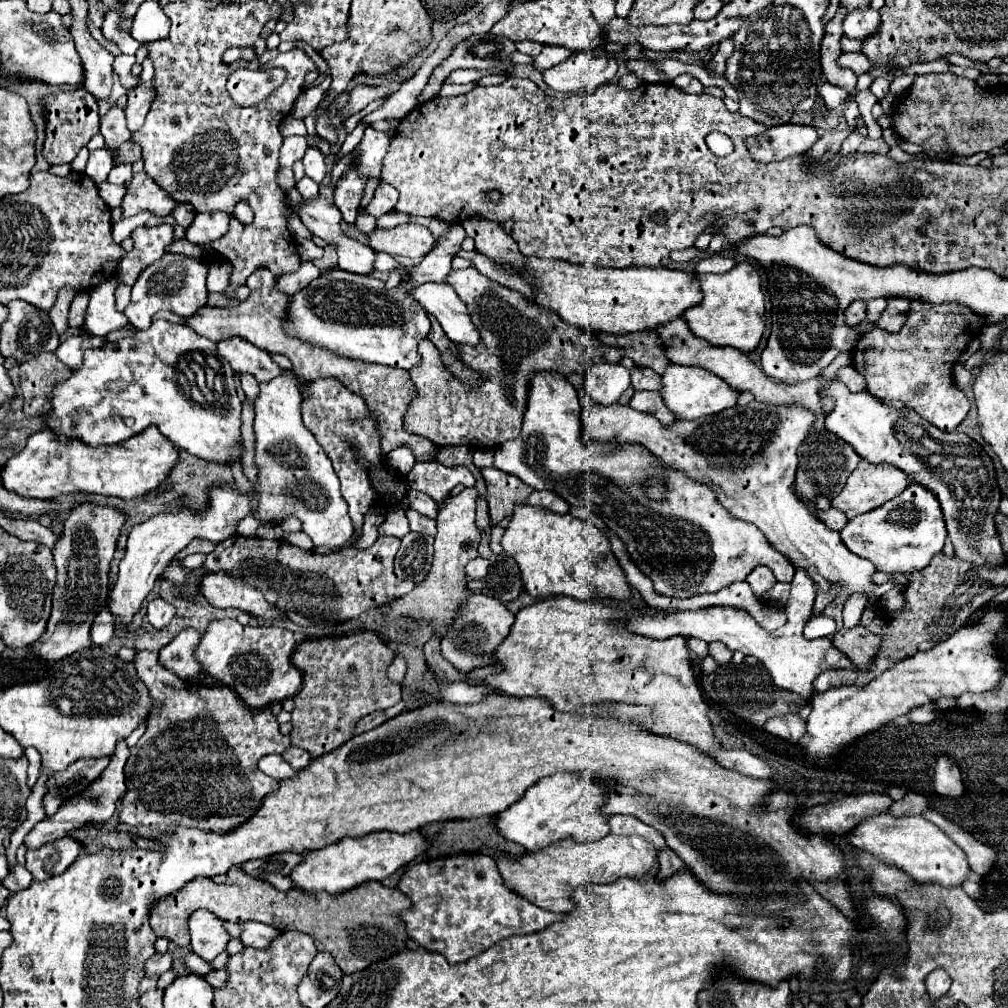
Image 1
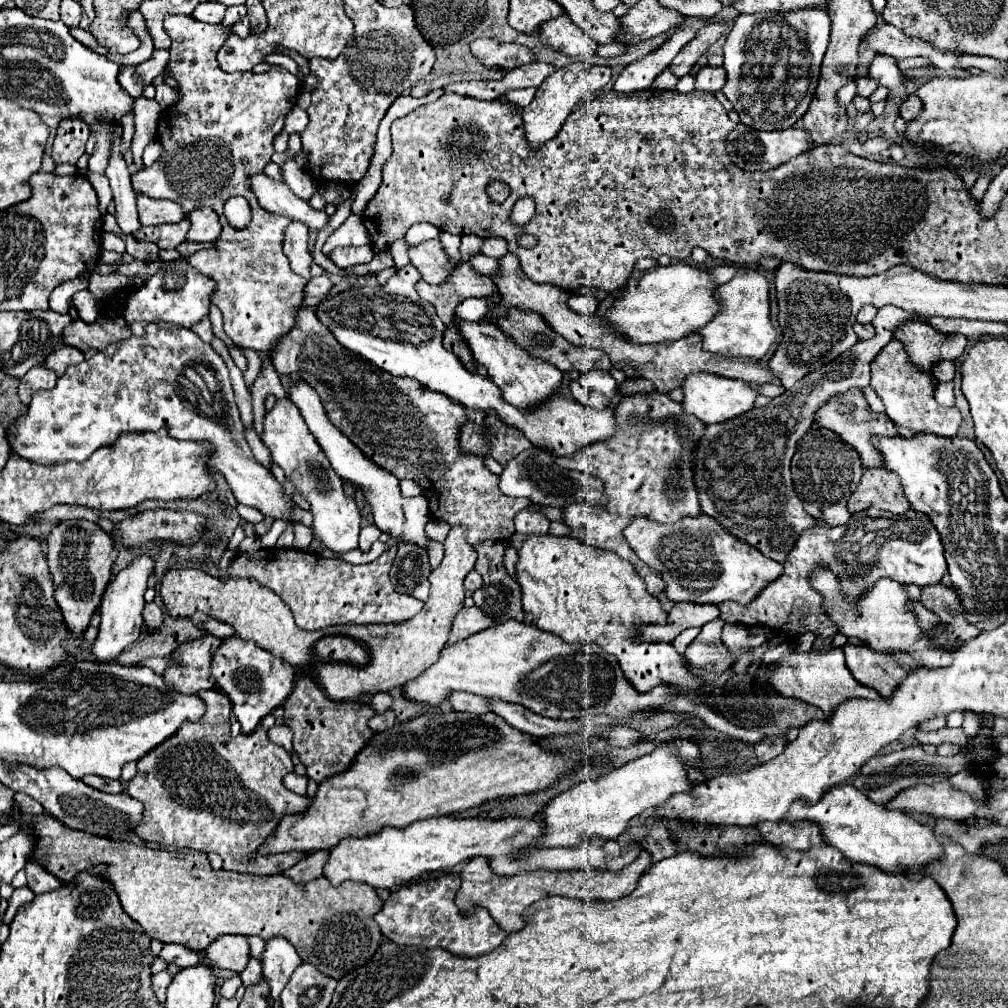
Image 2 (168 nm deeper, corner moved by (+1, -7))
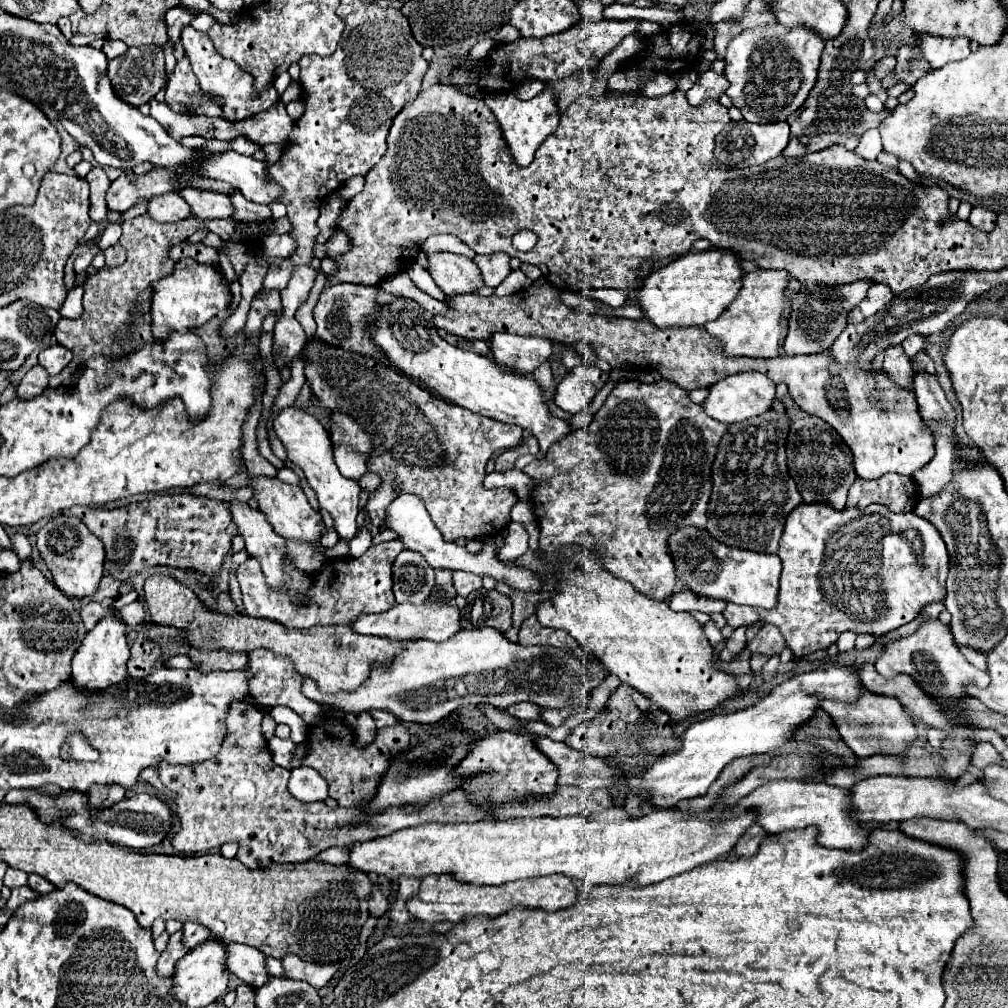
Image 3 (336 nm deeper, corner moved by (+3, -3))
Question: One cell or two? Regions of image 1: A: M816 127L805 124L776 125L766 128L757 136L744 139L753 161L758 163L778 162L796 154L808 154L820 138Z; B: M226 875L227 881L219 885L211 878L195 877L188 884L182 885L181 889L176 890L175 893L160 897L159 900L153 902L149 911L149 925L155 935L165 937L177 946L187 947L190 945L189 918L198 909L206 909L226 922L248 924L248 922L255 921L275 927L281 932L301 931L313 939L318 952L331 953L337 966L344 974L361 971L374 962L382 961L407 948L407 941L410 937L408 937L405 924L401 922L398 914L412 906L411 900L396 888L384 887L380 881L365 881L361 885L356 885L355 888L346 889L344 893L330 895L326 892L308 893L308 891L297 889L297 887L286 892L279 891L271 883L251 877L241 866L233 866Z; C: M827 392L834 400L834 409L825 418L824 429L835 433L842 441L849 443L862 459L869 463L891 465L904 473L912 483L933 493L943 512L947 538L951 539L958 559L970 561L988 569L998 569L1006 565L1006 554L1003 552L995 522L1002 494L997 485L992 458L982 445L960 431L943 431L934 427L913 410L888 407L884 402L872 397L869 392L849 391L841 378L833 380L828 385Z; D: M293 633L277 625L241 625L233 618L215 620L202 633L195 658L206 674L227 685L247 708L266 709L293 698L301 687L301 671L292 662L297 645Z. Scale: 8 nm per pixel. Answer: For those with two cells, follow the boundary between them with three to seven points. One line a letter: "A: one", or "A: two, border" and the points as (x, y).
A: one
B: one
C: one
D: one

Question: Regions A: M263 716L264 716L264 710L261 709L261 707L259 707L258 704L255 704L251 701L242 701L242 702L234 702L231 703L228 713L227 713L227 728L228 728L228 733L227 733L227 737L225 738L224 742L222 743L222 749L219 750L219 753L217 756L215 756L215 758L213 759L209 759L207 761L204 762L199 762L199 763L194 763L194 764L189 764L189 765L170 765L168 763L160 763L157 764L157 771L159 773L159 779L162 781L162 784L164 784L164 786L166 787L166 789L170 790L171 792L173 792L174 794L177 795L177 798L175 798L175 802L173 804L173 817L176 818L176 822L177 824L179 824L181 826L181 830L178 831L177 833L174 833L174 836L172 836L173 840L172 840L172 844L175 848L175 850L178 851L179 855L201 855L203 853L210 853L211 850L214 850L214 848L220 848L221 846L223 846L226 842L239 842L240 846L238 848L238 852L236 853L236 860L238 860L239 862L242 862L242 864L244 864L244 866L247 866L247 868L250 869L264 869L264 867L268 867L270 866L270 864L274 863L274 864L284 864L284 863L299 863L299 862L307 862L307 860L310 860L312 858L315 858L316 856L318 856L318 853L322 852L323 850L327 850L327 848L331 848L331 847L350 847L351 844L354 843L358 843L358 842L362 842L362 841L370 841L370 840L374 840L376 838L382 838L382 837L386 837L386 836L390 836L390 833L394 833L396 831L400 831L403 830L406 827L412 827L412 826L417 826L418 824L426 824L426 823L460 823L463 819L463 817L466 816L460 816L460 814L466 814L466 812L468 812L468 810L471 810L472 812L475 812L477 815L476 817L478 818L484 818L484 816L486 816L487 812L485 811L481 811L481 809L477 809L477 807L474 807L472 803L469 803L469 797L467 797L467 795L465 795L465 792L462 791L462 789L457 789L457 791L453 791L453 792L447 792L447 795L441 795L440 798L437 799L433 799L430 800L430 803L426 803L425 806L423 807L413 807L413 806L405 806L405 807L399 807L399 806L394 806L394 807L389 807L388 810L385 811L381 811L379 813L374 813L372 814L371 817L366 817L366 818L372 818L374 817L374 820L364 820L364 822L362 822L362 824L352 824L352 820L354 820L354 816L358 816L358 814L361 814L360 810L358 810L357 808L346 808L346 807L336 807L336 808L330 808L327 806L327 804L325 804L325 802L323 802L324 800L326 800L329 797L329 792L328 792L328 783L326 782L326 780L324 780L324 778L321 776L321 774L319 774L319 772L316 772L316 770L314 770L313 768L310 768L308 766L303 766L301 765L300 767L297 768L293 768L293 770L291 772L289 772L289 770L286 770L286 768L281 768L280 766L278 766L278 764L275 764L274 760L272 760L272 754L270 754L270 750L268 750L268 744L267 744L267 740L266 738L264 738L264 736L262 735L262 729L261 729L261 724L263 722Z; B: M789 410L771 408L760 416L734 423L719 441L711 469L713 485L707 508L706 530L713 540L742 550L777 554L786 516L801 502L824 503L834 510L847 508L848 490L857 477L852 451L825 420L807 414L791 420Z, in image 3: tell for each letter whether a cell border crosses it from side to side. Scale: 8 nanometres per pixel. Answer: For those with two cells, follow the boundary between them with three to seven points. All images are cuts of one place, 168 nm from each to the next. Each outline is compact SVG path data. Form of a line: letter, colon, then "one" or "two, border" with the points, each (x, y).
A: two, border (290, 772), (288, 774), (287, 787), (292, 795), (304, 802), (322, 802)
B: two, border (790, 419), (784, 442), (786, 469), (795, 483), (802, 501)

